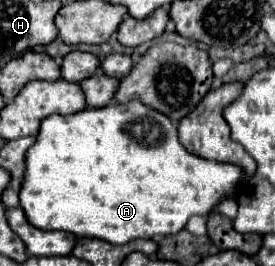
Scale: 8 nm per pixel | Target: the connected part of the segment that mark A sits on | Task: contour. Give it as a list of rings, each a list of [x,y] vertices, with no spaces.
[[[130,101],[130,103],[110,103],[106,107],[100,109],[84,109],[72,115],[50,115],[42,121],[40,125],[40,133],[36,137],[36,143],[28,149],[26,153],[26,177],[22,183],[22,195],[20,195],[20,205],[28,217],[28,221],[38,227],[38,229],[60,229],[60,231],[70,231],[74,235],[88,235],[88,237],[98,237],[104,239],[112,245],[124,245],[128,241],[134,239],[152,239],[154,235],[176,235],[180,233],[188,219],[194,215],[208,215],[220,201],[224,199],[234,199],[238,195],[238,189],[242,185],[242,177],[244,171],[238,165],[230,165],[230,163],[218,163],[218,161],[210,161],[210,159],[202,159],[190,151],[186,151],[186,147],[182,147],[180,139],[178,139],[178,129],[176,125],[170,121],[170,117],[144,107],[142,101]]]

